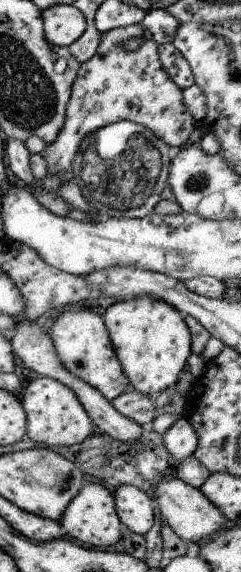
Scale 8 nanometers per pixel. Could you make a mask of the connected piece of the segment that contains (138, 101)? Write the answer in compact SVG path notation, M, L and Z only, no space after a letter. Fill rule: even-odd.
M139 23L101 34L95 55L79 66L60 134L43 153L47 164L46 176L41 181L43 189L56 193L63 182L73 181L73 156L80 150L81 142L106 125L131 120L148 127L154 137L168 143L169 147L181 148L191 137L196 121L183 102L182 89L164 70L158 49L158 43L144 37L144 29ZM142 38L144 40L136 50L124 48L124 42Z

